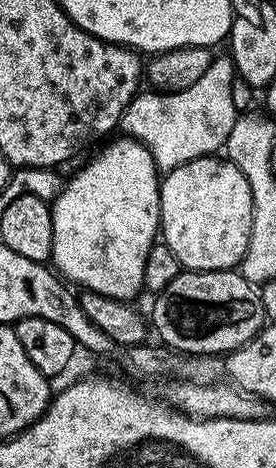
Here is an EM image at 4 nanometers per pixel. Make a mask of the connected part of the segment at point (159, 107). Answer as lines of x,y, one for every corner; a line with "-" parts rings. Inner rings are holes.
222,53
219,59
211,58
207,72
196,85
188,85
181,93
166,93
158,97
162,99
154,99
153,90
135,95
122,114
121,134
140,141
162,173
193,159
213,156
225,148
228,133
232,133
232,125
240,114
240,107
234,104
234,83
234,62
229,54

